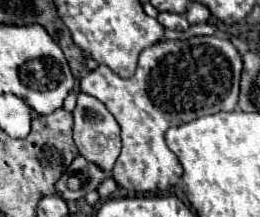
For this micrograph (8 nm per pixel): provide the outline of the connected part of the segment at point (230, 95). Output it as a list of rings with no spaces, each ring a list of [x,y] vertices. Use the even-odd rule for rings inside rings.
[[[216,35],[154,43],[140,53],[138,69],[130,79],[118,77],[106,65],[88,71],[80,79],[80,91],[102,101],[122,129],[122,153],[112,169],[116,183],[134,193],[174,187],[182,177],[182,165],[166,147],[166,129],[218,111],[234,111],[238,105],[240,73],[240,53],[230,39]]]

